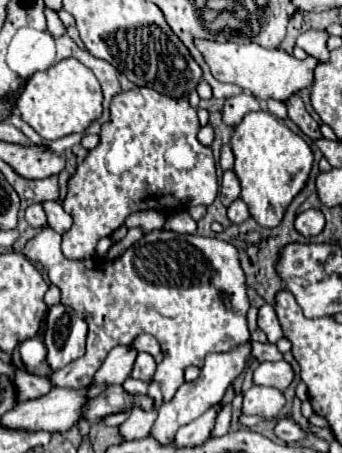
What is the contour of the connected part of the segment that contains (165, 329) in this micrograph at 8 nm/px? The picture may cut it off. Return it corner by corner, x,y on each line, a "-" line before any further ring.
45,227
41,229
33,239
27,241
23,255
31,261
39,261
43,269
47,271
47,277
53,285
61,291
61,303
71,307
77,317
85,319
89,325
89,347
87,353
69,363
63,369
57,369
49,379
55,387
71,387
81,389
81,385
89,385
93,381
93,375
103,365
107,353
117,345
133,345
133,341
149,333
153,335
163,351
163,365
157,367
155,375
147,381
136,380
129,377
123,383
123,387
133,393
147,393
151,381
157,381
161,385
163,399
169,401
173,393
177,391
177,385
183,383
183,371
189,365
203,367
205,355
211,351
225,351
233,349
245,341
249,341
249,329
247,329
247,311
249,311
249,299
245,289
245,275
239,265
237,249
229,245
227,241
215,239
215,237
201,237
201,235
179,235
173,231
151,231
143,235
135,245
131,245
121,257
117,259
89,259
89,261
71,261
61,251
61,235
53,229

